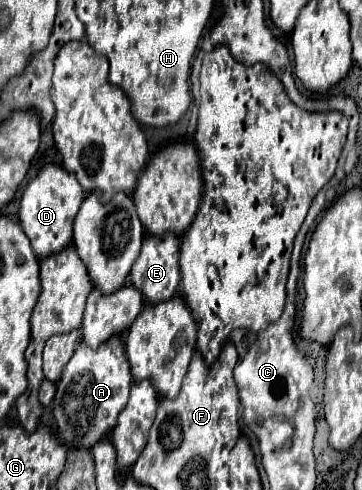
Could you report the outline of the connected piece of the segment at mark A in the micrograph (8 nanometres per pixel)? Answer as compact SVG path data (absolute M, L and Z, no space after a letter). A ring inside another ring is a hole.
M121 337L107 339L107 343L99 345L99 349L91 349L81 341L63 369L53 399L53 415L63 441L69 447L91 449L99 439L111 433L117 423L117 415L127 405L131 385L133 377Z

